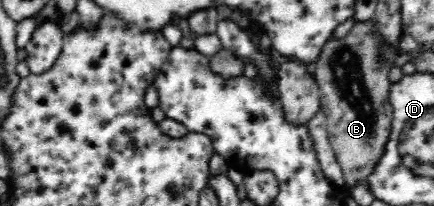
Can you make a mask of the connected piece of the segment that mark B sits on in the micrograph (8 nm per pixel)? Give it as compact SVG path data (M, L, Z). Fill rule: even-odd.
M377 18L357 21L344 38L331 38L310 67L315 80L322 90L322 111L326 114L328 129L327 140L336 161L343 169L346 185L352 188L364 183L374 172L379 160L385 154L386 144L390 137L394 120L393 107L390 101L391 80L389 70L395 66L395 60L401 54L398 46L391 45L381 31L381 23Z

